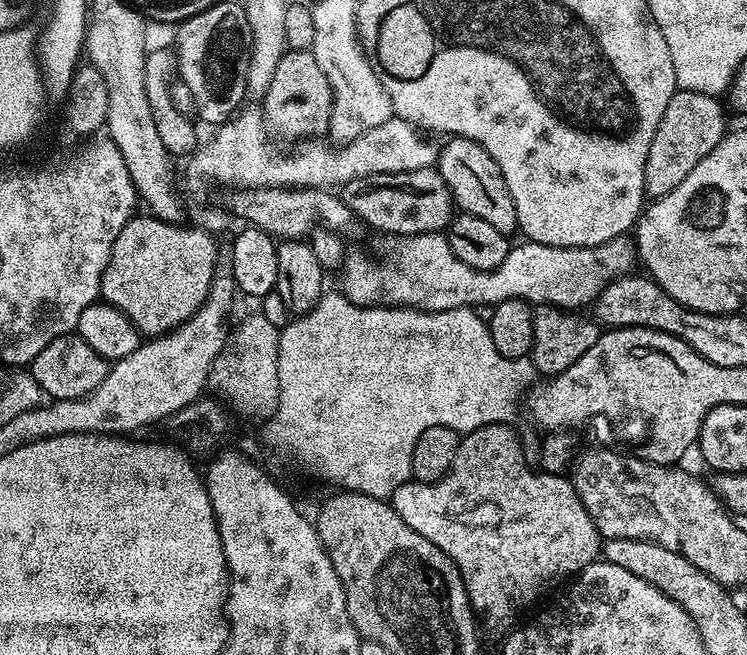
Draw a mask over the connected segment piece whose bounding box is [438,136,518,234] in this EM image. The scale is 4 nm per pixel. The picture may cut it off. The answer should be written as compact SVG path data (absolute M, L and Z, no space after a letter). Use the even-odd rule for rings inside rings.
M454 136L447 141L445 148L438 152L438 171L450 190L455 207L460 212L474 214L474 218L482 218L482 222L490 222L494 230L505 234L517 231L514 198L510 198L510 190L490 154L478 142L468 140L464 136Z

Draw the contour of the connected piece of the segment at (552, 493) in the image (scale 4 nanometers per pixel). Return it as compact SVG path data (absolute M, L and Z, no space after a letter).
M507 423L484 424L460 441L454 466L438 482L409 482L398 486L390 497L392 509L422 538L434 542L456 564L468 591L468 602L477 617L508 620L519 608L532 604L544 588L563 576L579 573L585 564L601 555L600 531L580 501L573 481L564 474L543 470L531 472L520 453L520 440Z

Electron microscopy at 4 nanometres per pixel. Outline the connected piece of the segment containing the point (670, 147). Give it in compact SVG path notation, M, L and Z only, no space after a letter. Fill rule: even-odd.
M678 90L670 98L666 110L662 110L662 122L658 122L658 130L654 130L654 142L650 142L650 152L646 154L646 170L644 171L644 195L648 198L665 196L714 150L718 142L726 135L724 128L724 108L715 96L707 96L701 92Z

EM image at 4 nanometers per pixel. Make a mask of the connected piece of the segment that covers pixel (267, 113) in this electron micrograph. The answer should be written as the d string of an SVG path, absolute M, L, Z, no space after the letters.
M310 50L285 51L274 70L274 79L262 98L262 115L267 131L273 137L281 136L284 140L292 140L291 142L320 138L328 132L331 113L330 82L326 82L326 74L322 74L322 66L318 66L314 54Z

